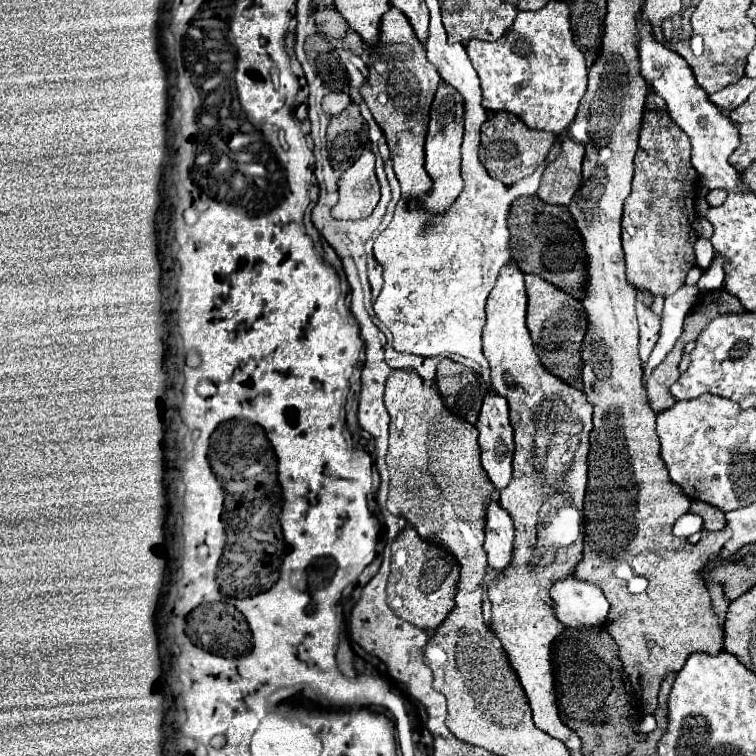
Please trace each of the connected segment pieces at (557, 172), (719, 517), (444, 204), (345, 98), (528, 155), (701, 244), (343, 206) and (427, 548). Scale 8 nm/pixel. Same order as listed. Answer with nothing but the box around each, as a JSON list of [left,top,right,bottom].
[[538,134,584,206],[690,500,726,532],[422,86,462,216],[322,92,350,116],[478,112,556,184],[694,238,715,270],[332,150,380,220],[388,526,460,630]]

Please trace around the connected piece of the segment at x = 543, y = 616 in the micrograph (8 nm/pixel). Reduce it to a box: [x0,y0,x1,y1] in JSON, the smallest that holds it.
[482,262,592,752]

